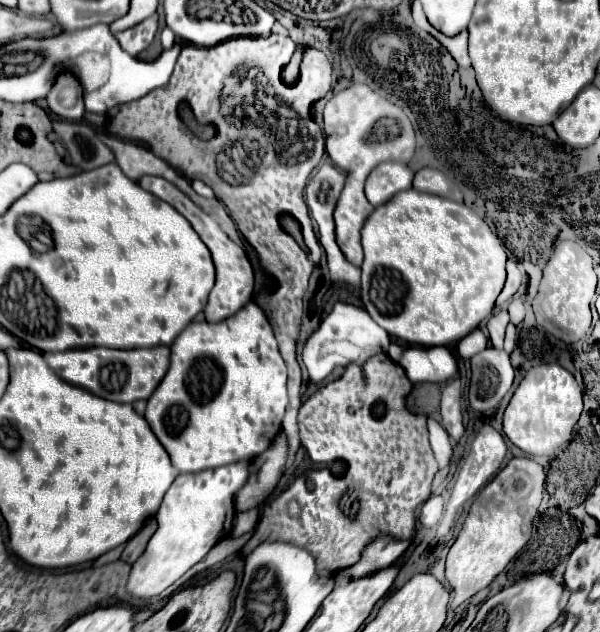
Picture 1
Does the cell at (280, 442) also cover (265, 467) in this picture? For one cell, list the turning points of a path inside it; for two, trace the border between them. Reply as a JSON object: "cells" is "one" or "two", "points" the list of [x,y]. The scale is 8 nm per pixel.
{"cells":"one","points":[[266,467]]}

